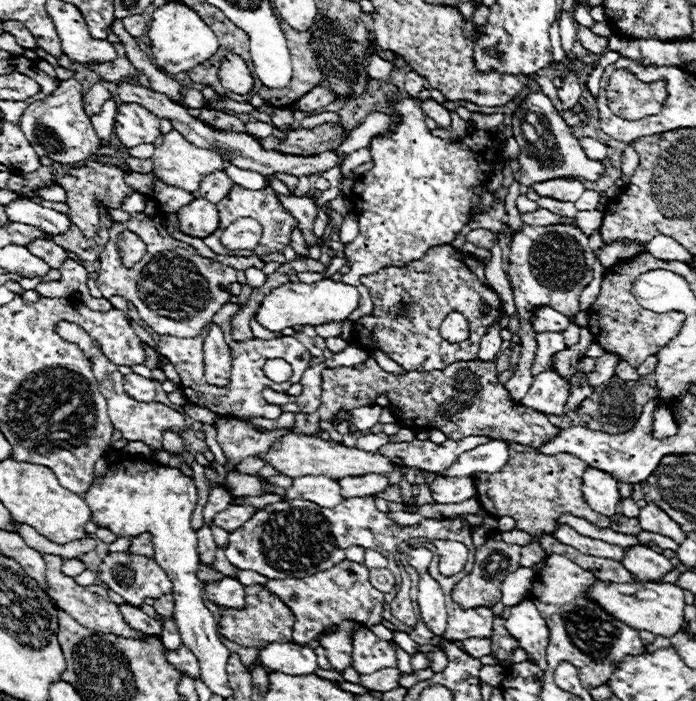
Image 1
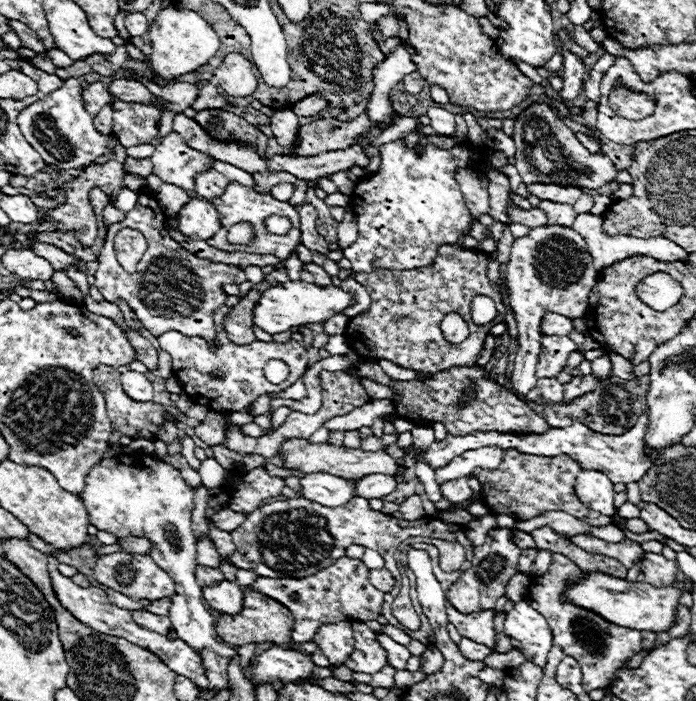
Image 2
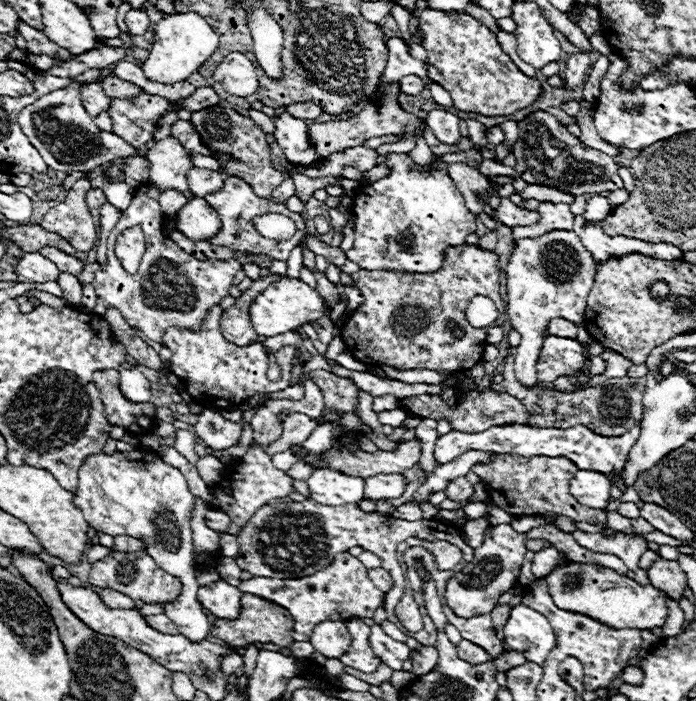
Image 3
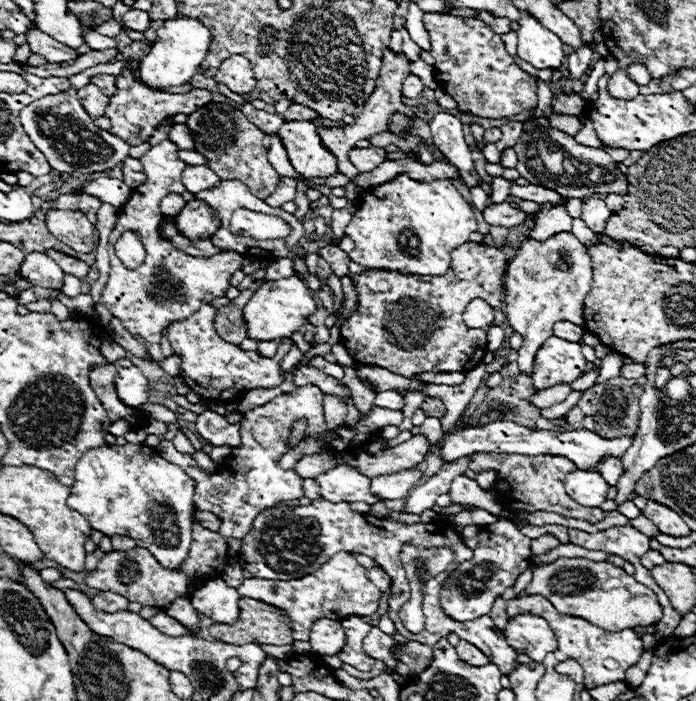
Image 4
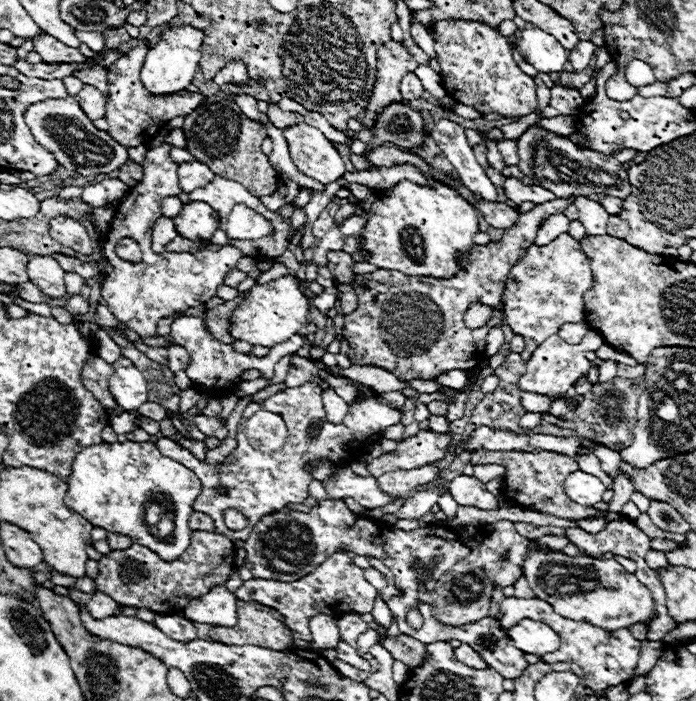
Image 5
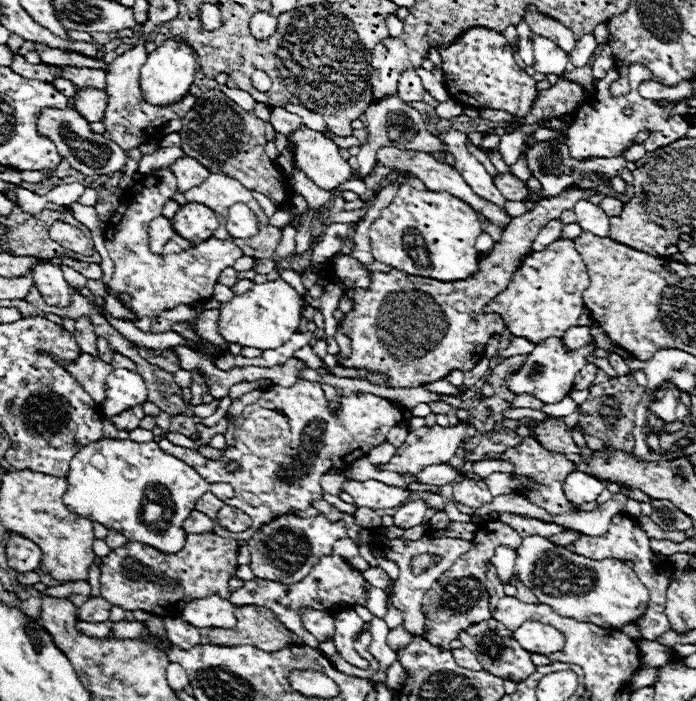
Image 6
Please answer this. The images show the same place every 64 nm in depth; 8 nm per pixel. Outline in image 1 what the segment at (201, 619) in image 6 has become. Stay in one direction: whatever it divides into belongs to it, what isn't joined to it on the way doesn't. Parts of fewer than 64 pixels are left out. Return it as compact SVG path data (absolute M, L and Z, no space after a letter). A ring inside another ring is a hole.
M230 576L206 586L206 596L210 602L222 608L244 608L244 586Z

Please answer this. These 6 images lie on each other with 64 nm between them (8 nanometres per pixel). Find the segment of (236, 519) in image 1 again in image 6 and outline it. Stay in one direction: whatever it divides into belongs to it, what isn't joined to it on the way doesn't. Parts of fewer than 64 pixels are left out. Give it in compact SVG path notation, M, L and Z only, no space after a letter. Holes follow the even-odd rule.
M192 512L188 516L188 520L184 520L182 524L186 534L200 534L200 532L212 532L212 520L200 512Z

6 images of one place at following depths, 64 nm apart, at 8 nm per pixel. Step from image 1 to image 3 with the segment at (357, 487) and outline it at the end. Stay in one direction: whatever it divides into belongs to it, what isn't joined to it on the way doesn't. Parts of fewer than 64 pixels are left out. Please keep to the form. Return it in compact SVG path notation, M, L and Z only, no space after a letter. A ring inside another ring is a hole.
M378 474L366 478L364 494L372 500L400 498L406 488L406 478L402 474Z

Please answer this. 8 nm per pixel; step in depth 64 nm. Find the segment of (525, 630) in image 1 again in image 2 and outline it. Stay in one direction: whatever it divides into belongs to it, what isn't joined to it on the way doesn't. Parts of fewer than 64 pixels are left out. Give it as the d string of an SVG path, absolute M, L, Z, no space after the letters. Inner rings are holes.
M520 600L514 604L514 608L506 616L504 634L518 642L512 646L520 650L526 660L540 666L546 664L546 656L552 648L552 630L546 618L536 612L528 602Z

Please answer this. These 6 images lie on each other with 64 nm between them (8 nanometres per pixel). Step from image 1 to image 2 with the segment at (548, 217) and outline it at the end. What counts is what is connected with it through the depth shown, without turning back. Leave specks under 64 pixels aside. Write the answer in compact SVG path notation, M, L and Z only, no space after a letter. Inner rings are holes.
M508 200L506 204L506 214L508 214L508 222L516 222L516 224L524 224L528 228L536 228L536 226L544 226L546 224L546 216L544 212L540 212L538 208L532 210L520 210L512 200Z

